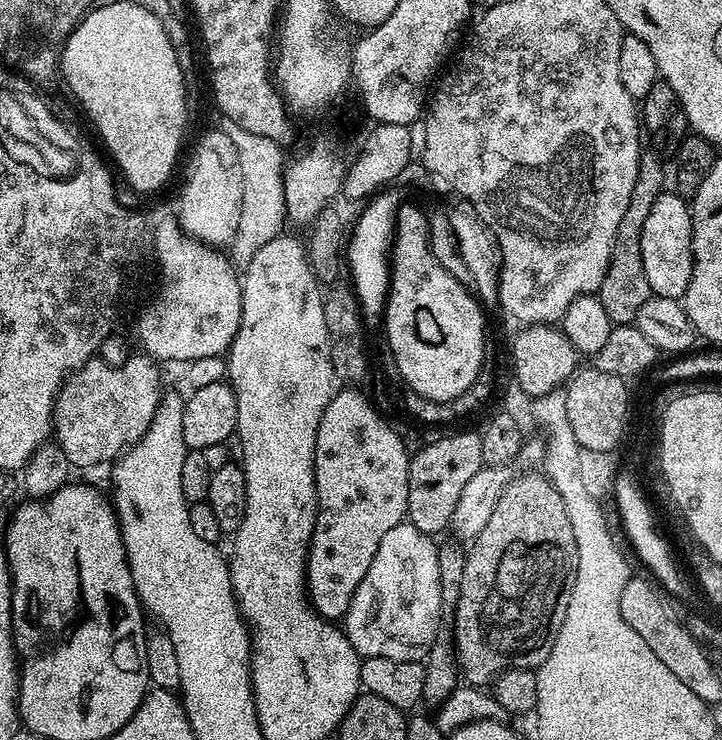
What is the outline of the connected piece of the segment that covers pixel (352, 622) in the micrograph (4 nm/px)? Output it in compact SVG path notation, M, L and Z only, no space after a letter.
M407 522L394 526L394 530L382 537L378 554L374 554L374 562L370 562L366 578L358 582L358 590L354 590L354 598L350 598L348 613L342 617L344 632L359 656L418 661L425 659L435 636L442 629L442 588L439 585L438 556L437 541Z

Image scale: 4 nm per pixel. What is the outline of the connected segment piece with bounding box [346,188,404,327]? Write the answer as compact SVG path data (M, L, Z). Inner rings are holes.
M385 189L365 203L366 208L361 212L353 232L351 229L346 248L348 270L351 270L353 276L352 288L359 302L363 323L367 327L377 327L383 321L387 305L391 247L395 239L397 210L404 200L394 189Z

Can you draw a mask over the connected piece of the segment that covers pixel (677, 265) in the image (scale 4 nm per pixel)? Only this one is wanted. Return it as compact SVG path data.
M672 190L661 192L650 206L646 222L642 222L640 253L653 297L677 301L683 298L690 286L692 273L692 209L685 197L676 195Z

